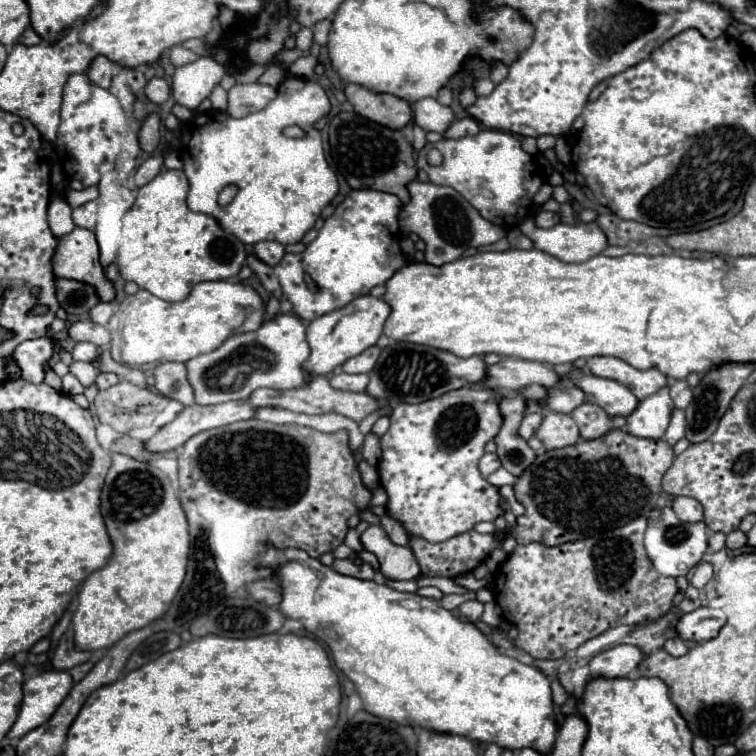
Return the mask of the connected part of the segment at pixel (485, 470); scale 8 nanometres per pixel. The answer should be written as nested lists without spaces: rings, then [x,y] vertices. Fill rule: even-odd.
[[[484,454],[484,456],[480,458],[480,462],[478,462],[478,468],[480,468],[482,476],[488,476],[488,474],[492,474],[494,470],[500,468],[500,460],[498,460],[496,454]]]

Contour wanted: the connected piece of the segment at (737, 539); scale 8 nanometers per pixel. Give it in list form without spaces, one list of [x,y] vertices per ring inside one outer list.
[[[734,530],[726,536],[726,548],[730,548],[730,550],[742,548],[744,544],[746,544],[746,534],[742,534],[740,530]]]

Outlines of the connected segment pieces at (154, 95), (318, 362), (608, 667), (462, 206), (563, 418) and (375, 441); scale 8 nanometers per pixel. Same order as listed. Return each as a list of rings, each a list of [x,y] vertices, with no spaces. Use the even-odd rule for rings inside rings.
[[[152,78],[146,84],[146,96],[154,102],[154,104],[164,104],[170,96],[170,86],[164,78]]]
[[[360,296],[352,300],[348,306],[312,320],[306,330],[306,338],[312,352],[308,362],[304,364],[304,370],[310,374],[328,374],[336,366],[340,366],[344,360],[356,354],[362,354],[366,348],[374,346],[382,336],[382,328],[390,312],[392,312],[390,306],[382,298]]]
[[[618,644],[610,650],[604,650],[600,654],[596,654],[590,660],[590,676],[604,676],[604,678],[620,678],[620,676],[628,676],[630,672],[634,672],[640,662],[644,660],[644,654],[640,648],[636,646],[628,646],[628,644]]]
[[[412,180],[408,182],[406,188],[410,192],[410,202],[404,204],[400,210],[400,216],[398,216],[400,228],[404,232],[416,232],[424,240],[426,250],[424,250],[422,262],[426,264],[444,266],[460,258],[470,248],[488,246],[506,236],[502,226],[496,226],[480,218],[478,210],[470,202],[466,202],[460,194],[456,194],[456,190],[452,190],[450,186],[438,186],[432,182]]]
[[[548,412],[544,416],[544,422],[540,430],[536,432],[538,440],[544,444],[546,450],[556,450],[556,448],[566,448],[572,446],[580,440],[580,432],[572,416],[560,414],[560,412]]]
[[[368,434],[366,438],[364,438],[364,446],[362,446],[362,454],[364,454],[364,458],[368,460],[368,464],[370,466],[376,466],[378,464],[378,460],[380,460],[380,436],[376,436],[376,434]]]

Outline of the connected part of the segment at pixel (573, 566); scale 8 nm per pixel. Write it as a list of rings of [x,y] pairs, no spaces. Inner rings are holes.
[[[640,516],[620,530],[614,530],[612,536],[594,540],[576,540],[560,546],[540,546],[526,544],[516,546],[508,560],[502,564],[498,574],[494,576],[494,598],[502,610],[502,618],[514,624],[516,614],[516,646],[528,652],[536,660],[558,660],[564,658],[566,652],[576,650],[590,638],[616,628],[616,626],[642,626],[646,622],[656,622],[672,608],[672,598],[678,592],[676,578],[668,578],[656,572],[646,550],[642,546],[642,538],[646,532],[646,518]]]

